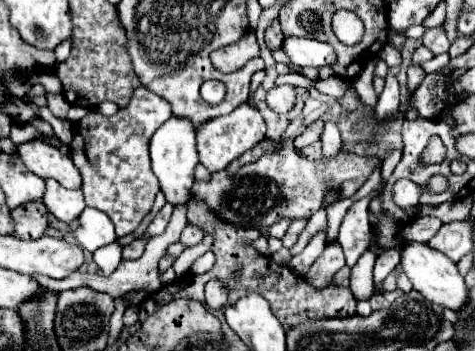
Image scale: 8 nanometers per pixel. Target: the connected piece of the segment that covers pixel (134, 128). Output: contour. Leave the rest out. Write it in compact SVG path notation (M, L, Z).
M140 87L136 89L130 105L118 109L116 115L106 117L98 111L92 111L74 127L70 157L84 177L82 193L86 197L86 205L104 211L112 219L116 237L130 235L154 205L154 197L160 187L156 175L152 173L148 145L156 129L170 117L172 111L168 103Z

